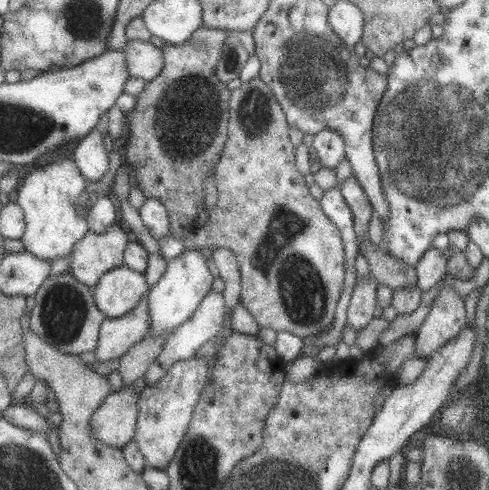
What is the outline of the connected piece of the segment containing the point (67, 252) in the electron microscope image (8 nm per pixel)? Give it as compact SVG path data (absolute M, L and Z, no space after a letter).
M65 155L53 163L36 168L18 190L18 203L24 209L28 224L22 239L27 252L53 263L72 256L76 246L92 231L86 211L77 204L83 192L89 190L89 180L80 171L76 159L68 157Z

